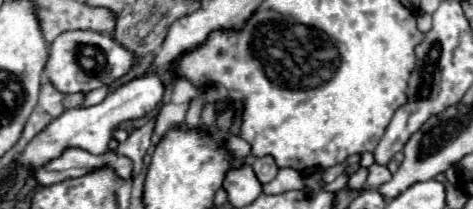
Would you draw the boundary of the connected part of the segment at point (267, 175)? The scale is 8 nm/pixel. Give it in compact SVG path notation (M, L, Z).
M272 156L254 158L254 160L252 160L252 168L254 168L254 172L256 172L256 176L258 176L258 180L260 180L262 184L272 182L272 180L276 178L278 170L280 170L280 168L276 166L276 162L274 162Z

